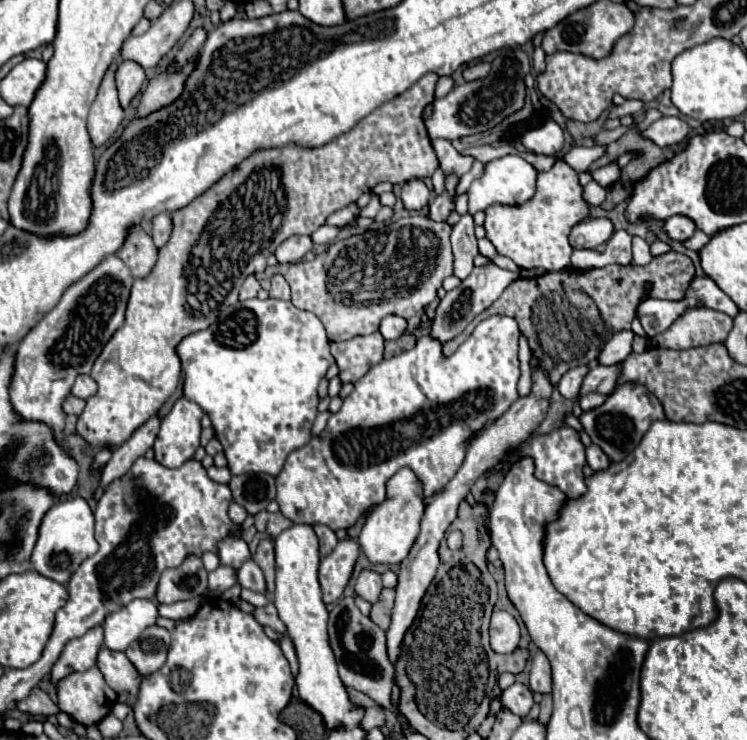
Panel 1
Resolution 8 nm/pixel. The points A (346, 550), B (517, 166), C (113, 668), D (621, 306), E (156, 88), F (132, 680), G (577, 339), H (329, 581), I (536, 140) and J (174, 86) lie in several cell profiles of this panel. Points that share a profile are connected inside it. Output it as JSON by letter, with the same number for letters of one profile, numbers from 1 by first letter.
{"A":1,"B":2,"C":3,"D":4,"E":5,"F":3,"G":4,"H":1,"I":6,"J":5}

